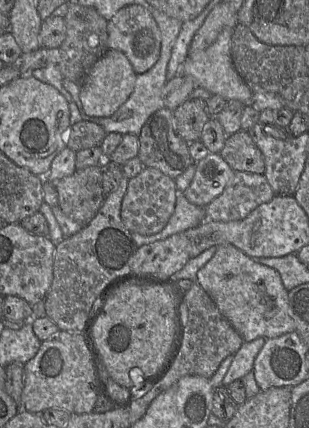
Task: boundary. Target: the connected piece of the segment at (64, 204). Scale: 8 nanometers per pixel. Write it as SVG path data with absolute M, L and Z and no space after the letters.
M90 166L51 181L58 193L58 206L71 220L87 225L102 206L105 195L100 166Z

